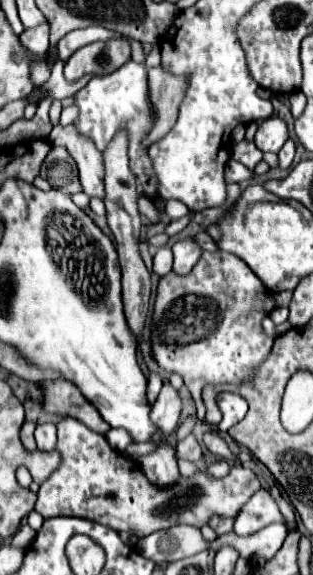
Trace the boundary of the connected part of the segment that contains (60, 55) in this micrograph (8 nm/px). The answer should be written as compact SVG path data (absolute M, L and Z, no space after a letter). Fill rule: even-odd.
M103 27L75 29L75 31L71 31L71 33L67 33L67 35L55 45L55 49L57 49L55 57L51 57L49 51L47 51L43 59L45 59L47 67L51 69L53 63L57 63L57 61L67 61L77 49L81 49L81 47L93 43L93 41L109 41L109 39L119 39L119 35L113 33L113 31L107 31L107 29L103 29Z

